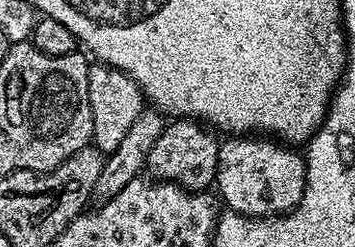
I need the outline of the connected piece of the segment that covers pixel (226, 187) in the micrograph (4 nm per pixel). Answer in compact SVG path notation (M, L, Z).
M270 136L227 137L218 148L216 179L216 190L220 198L222 193L225 207L245 218L273 218L295 210L306 187L306 160L294 150Z

